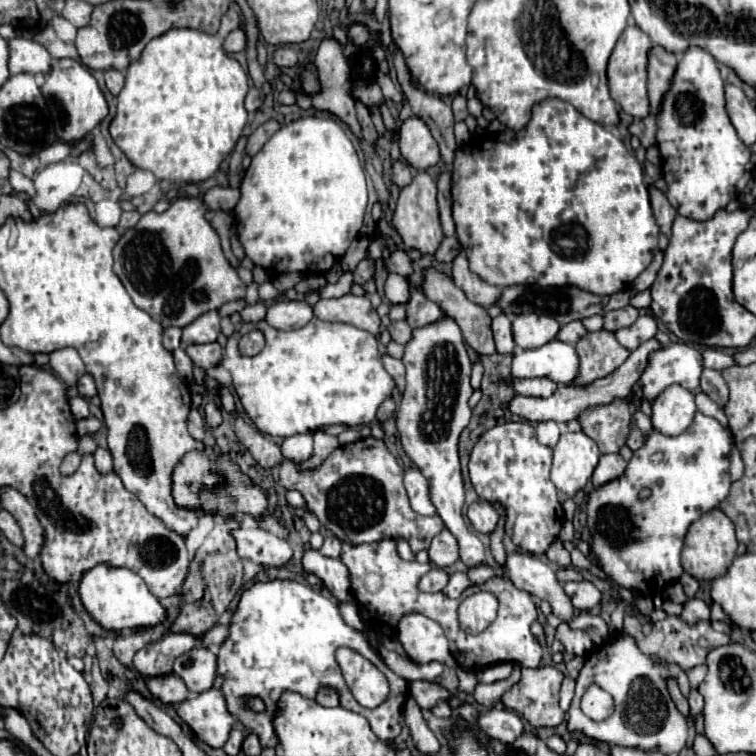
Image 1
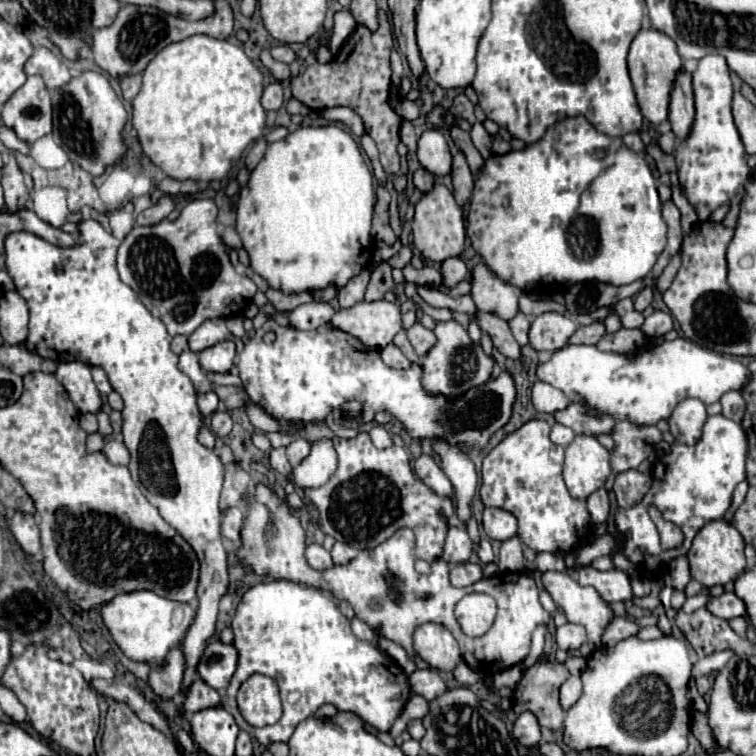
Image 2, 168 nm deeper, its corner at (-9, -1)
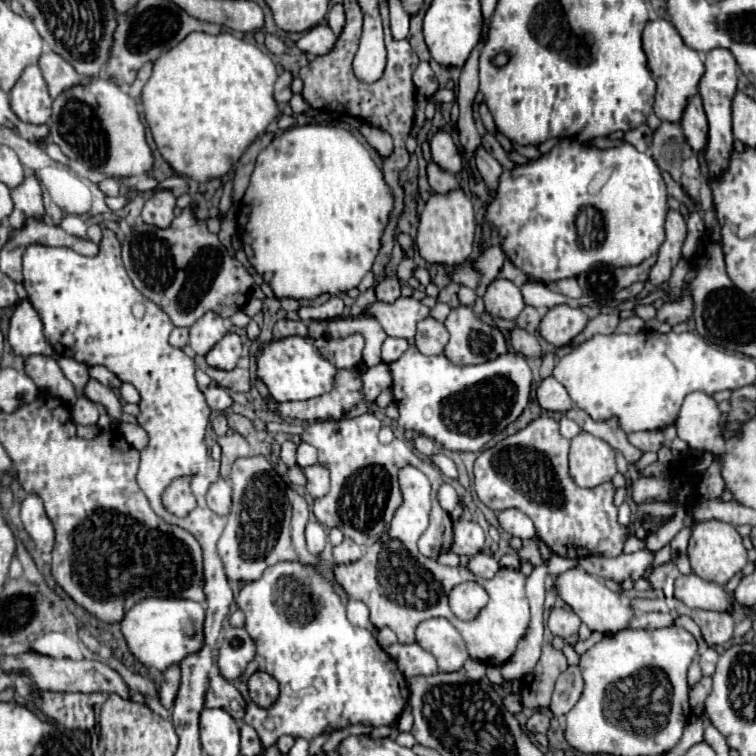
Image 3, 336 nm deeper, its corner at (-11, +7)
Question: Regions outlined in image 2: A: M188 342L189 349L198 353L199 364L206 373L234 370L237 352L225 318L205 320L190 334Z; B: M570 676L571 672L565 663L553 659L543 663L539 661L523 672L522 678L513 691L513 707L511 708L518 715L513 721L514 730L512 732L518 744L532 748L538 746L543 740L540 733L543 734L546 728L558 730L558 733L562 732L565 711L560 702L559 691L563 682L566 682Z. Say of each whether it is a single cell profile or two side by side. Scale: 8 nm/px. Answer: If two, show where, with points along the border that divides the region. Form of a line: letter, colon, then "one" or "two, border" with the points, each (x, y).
A: two, border (231, 339), (224, 339), (197, 352)
B: two, border (518, 715), (522, 711), (529, 711), (537, 720), (542, 731)

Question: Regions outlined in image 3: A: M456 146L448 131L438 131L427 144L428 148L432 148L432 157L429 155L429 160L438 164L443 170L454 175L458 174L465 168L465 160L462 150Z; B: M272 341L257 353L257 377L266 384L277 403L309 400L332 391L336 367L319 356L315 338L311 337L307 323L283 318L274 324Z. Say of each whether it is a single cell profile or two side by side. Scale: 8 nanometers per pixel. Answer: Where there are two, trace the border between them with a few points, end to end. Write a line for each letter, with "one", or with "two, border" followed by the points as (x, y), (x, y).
A: one
B: two, border (272, 340), (288, 335), (300, 335), (314, 345)

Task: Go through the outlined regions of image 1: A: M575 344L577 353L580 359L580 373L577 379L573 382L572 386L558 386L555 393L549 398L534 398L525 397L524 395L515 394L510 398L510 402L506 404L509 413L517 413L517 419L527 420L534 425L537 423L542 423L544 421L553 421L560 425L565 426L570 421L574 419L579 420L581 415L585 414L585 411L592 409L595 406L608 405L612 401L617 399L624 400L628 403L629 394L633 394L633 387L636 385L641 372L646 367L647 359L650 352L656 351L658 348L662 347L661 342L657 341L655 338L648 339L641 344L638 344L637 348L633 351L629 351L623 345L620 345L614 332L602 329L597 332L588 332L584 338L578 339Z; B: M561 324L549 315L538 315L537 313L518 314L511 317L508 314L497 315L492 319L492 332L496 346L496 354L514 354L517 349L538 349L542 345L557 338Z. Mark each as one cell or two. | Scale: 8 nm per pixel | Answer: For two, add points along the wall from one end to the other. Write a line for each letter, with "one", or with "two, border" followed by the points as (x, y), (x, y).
A: two, border (630, 351), (624, 361), (606, 375), (595, 378), (585, 384), (572, 386)
B: two, border (512, 317), (512, 336), (517, 348)

